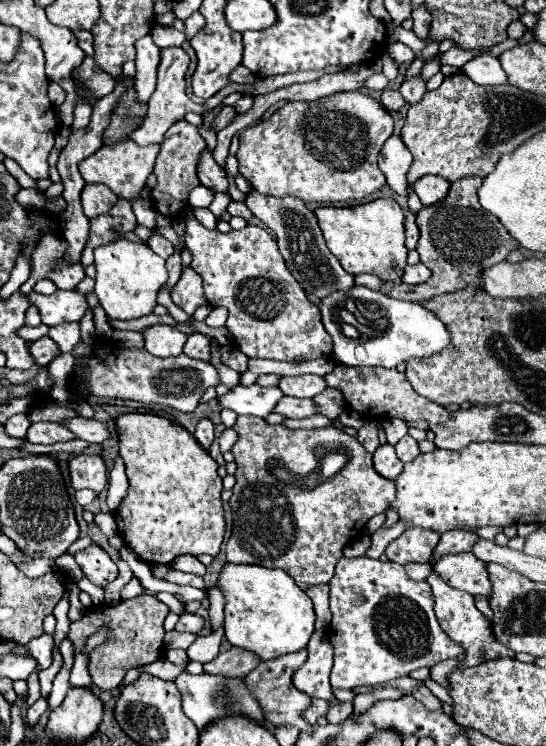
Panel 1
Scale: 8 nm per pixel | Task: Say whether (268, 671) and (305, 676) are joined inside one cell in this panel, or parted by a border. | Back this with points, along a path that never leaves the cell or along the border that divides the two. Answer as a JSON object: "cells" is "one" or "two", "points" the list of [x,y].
{"cells":"two","points":[[307,657],[304,664],[297,668],[292,675],[292,683],[297,690],[309,696]]}

